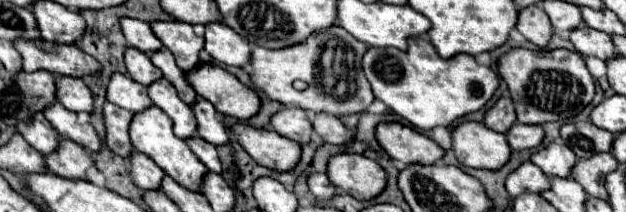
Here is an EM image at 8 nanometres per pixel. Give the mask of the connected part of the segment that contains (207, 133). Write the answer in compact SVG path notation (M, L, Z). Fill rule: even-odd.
M199 97L197 103L193 105L193 113L197 117L197 135L201 139L205 139L211 145L227 145L229 143L229 135L225 131L225 125L217 117L215 107L207 99Z

